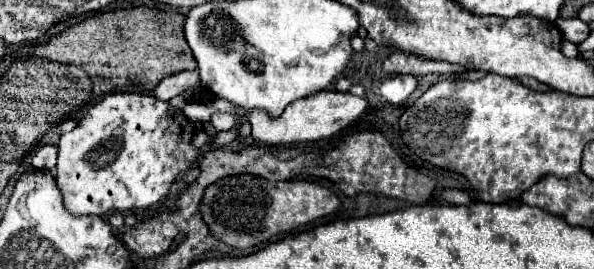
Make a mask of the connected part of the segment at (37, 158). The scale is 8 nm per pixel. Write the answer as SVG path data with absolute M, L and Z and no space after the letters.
M45 144L33 156L31 166L37 168L37 170L53 170L55 168L55 162L57 162L57 146Z

